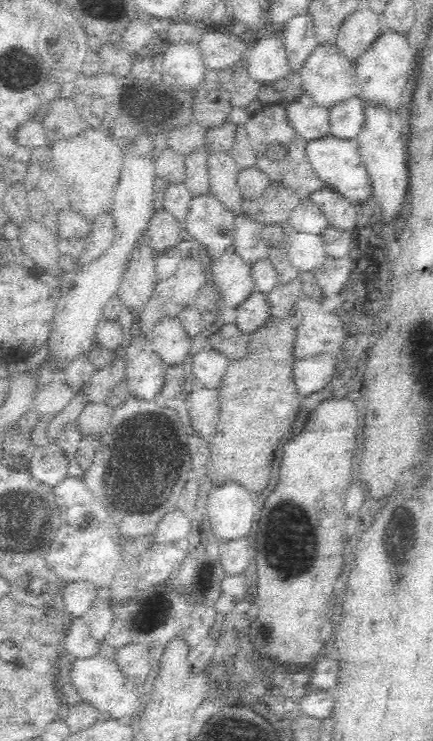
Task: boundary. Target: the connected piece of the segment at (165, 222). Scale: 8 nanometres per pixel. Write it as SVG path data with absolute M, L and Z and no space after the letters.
M160 210L150 220L150 230L148 230L147 234L148 246L152 248L154 258L158 258L164 248L170 248L170 246L178 244L180 228L178 228L176 219L170 216L170 213Z

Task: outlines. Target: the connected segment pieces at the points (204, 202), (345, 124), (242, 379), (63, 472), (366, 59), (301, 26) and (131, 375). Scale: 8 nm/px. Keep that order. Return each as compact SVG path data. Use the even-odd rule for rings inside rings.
M212 194L193 198L184 228L206 246L212 260L220 258L234 242L234 214L228 214Z
M356 96L342 101L329 110L329 117L332 136L344 140L357 140L366 124L364 102Z
M274 319L251 333L248 356L228 366L228 372L218 388L222 406L218 422L220 440L212 440L212 454L206 464L214 486L238 482L242 488L262 492L270 484L274 452L282 438L292 436L300 410L300 392L296 382L292 382L292 364L297 357L293 349L296 329L291 323L290 319ZM260 378L264 378L266 388L248 386L254 380L260 382Z
M48 442L43 446L36 446L34 450L30 450L28 456L30 454L32 454L30 472L36 480L56 486L58 482L62 482L68 476L70 460L64 454L60 444Z
M384 32L382 38L378 38L370 50L358 58L356 62L356 76L360 82L360 98L364 102L370 102L372 106L384 106L388 113L398 113L402 108L402 94L408 84L408 76L412 70L412 48L405 36Z
M307 14L287 20L280 32L288 52L289 72L299 72L319 43L313 32L313 20Z
M138 337L123 353L127 358L125 394L138 400L154 402L165 387L166 364L155 353L148 338Z

